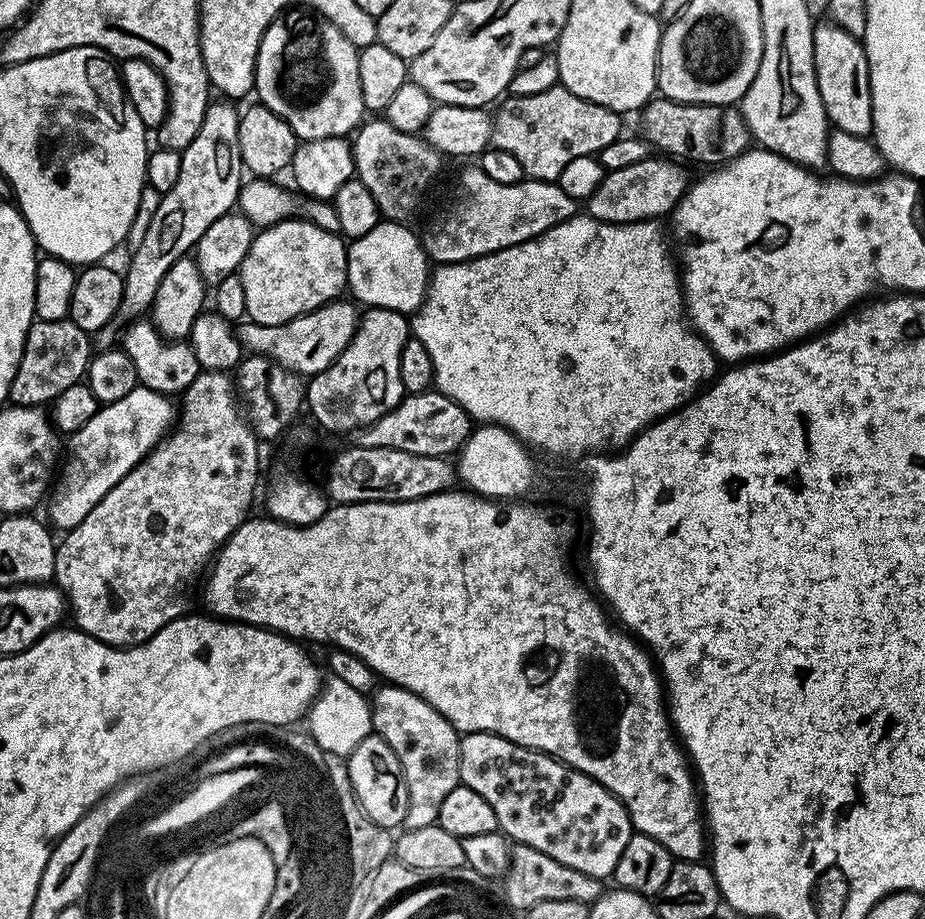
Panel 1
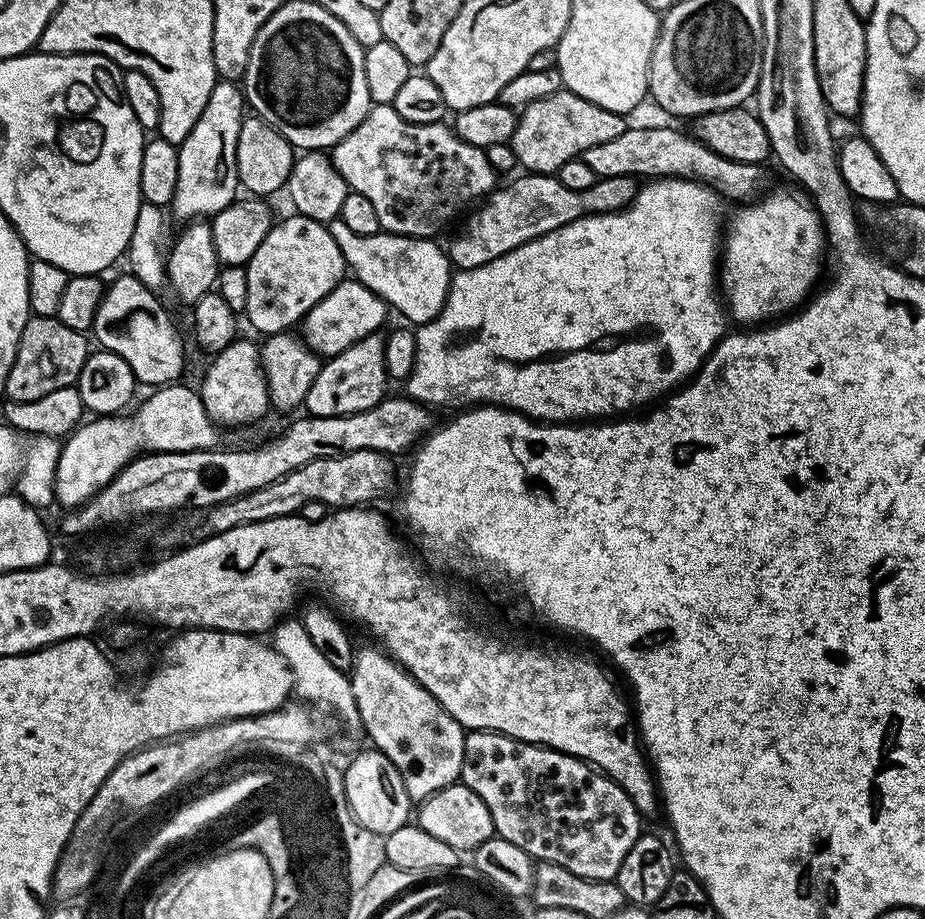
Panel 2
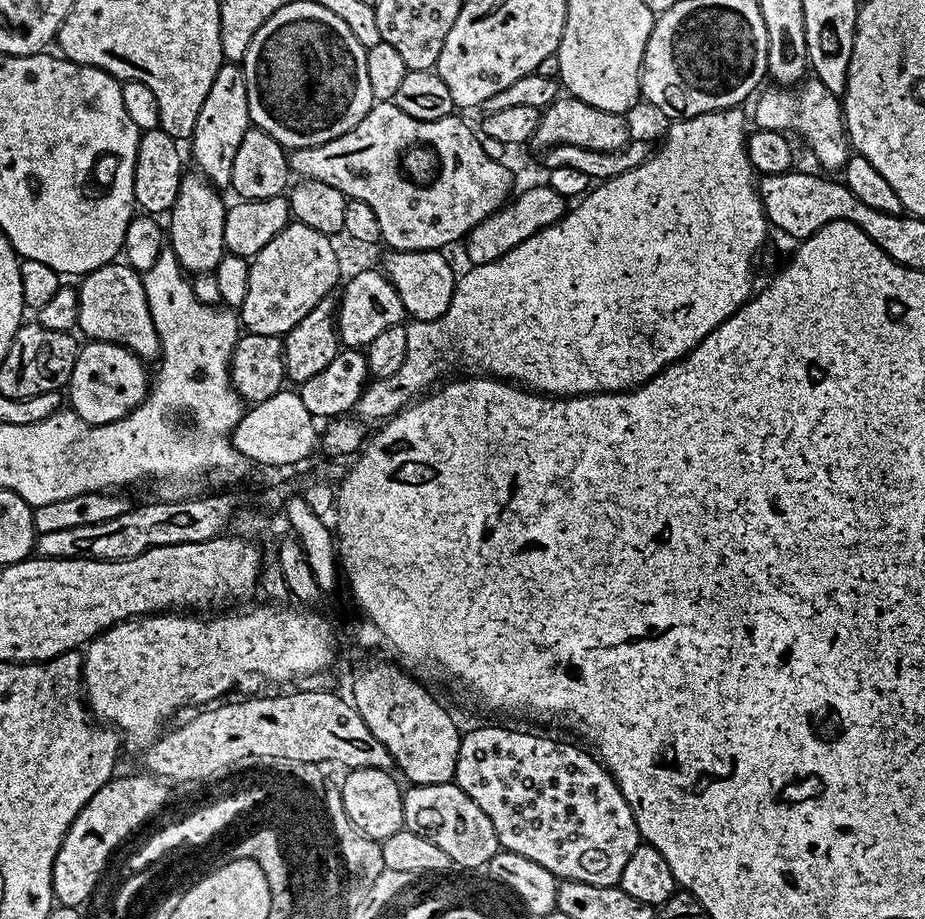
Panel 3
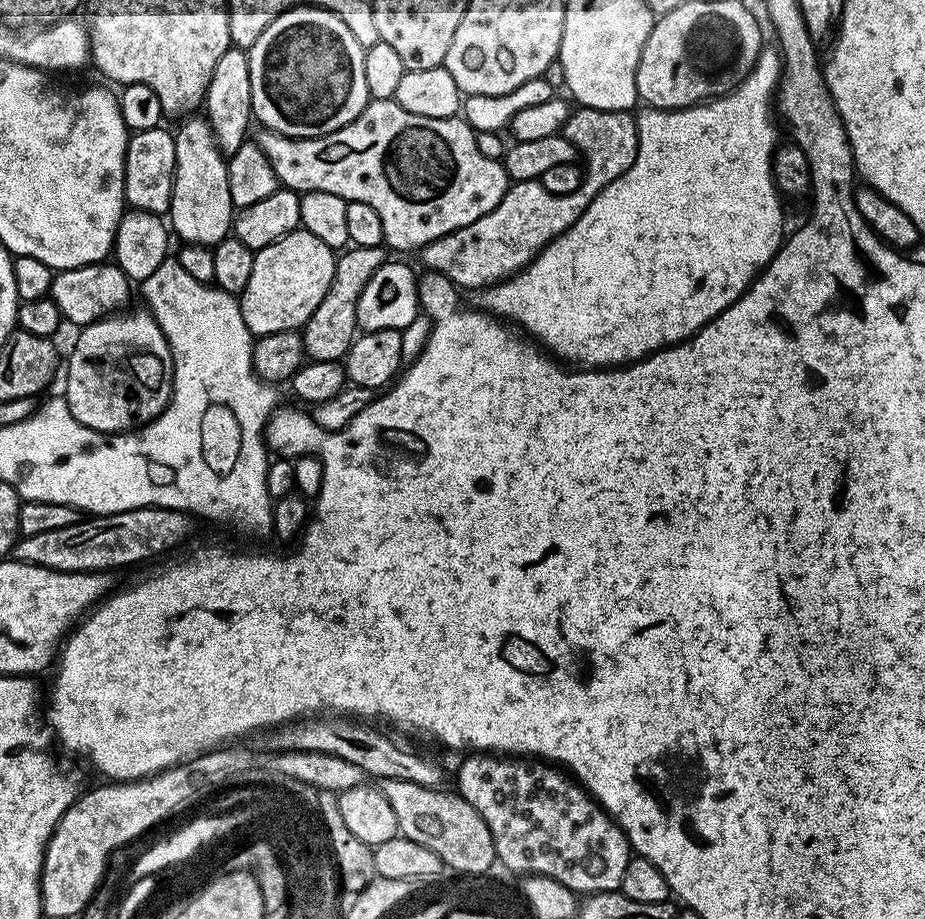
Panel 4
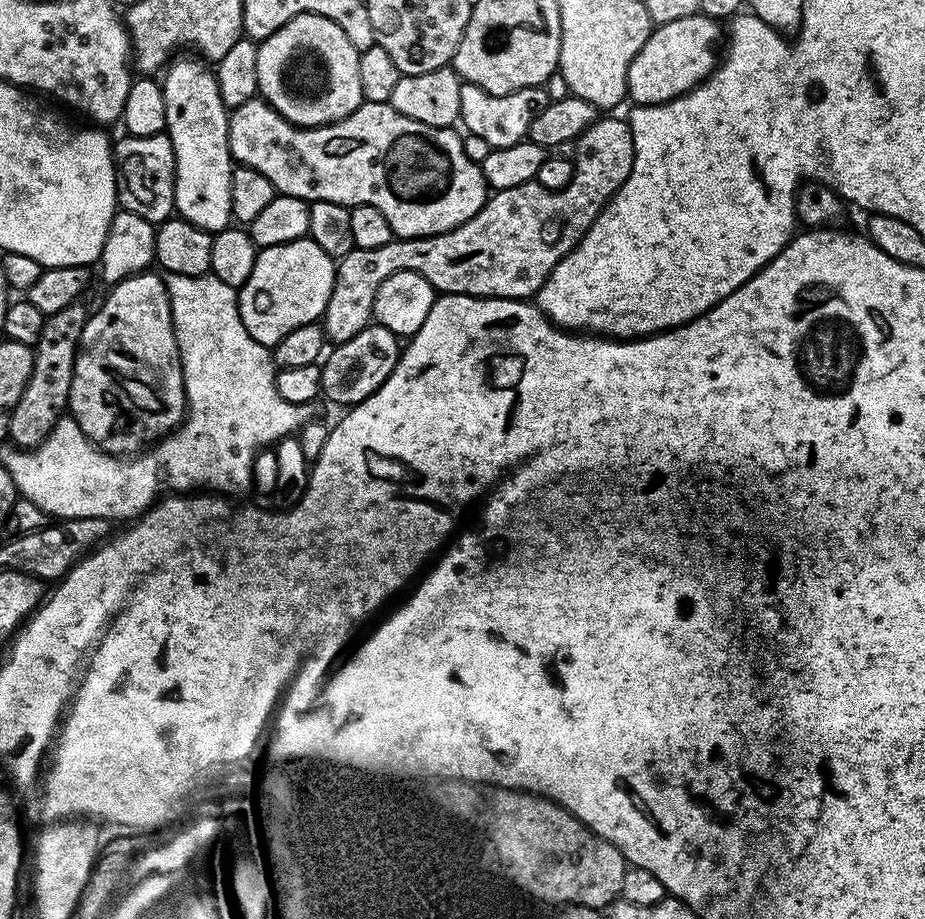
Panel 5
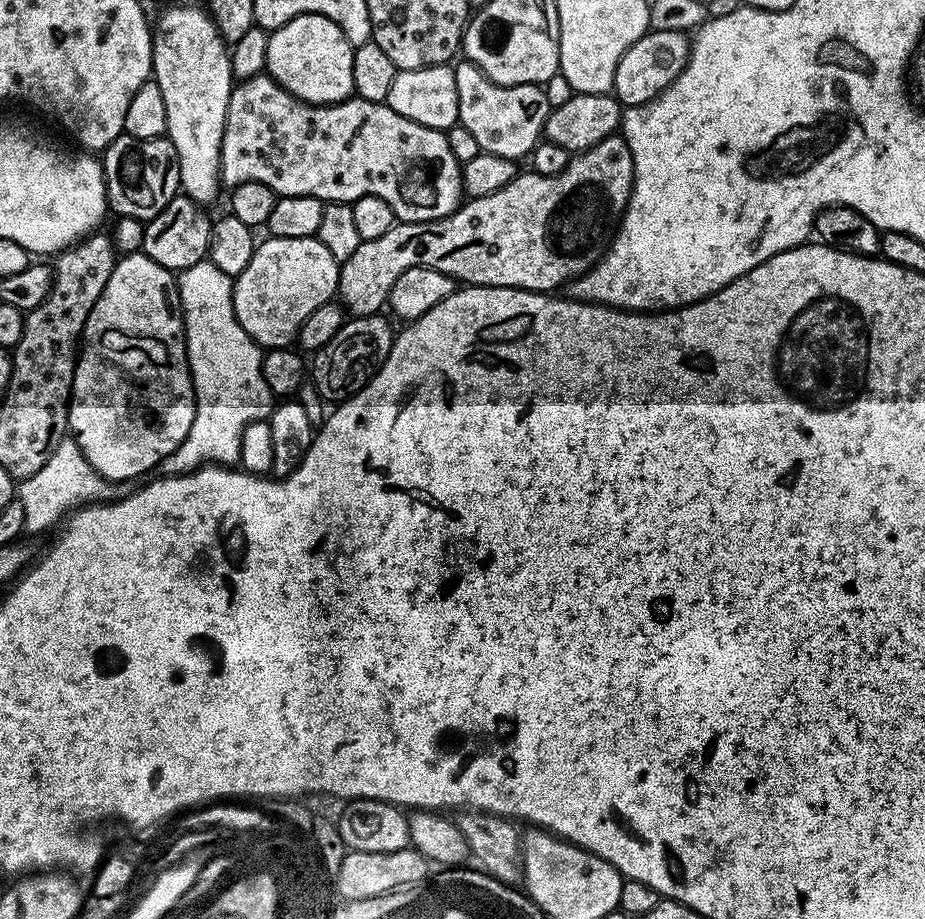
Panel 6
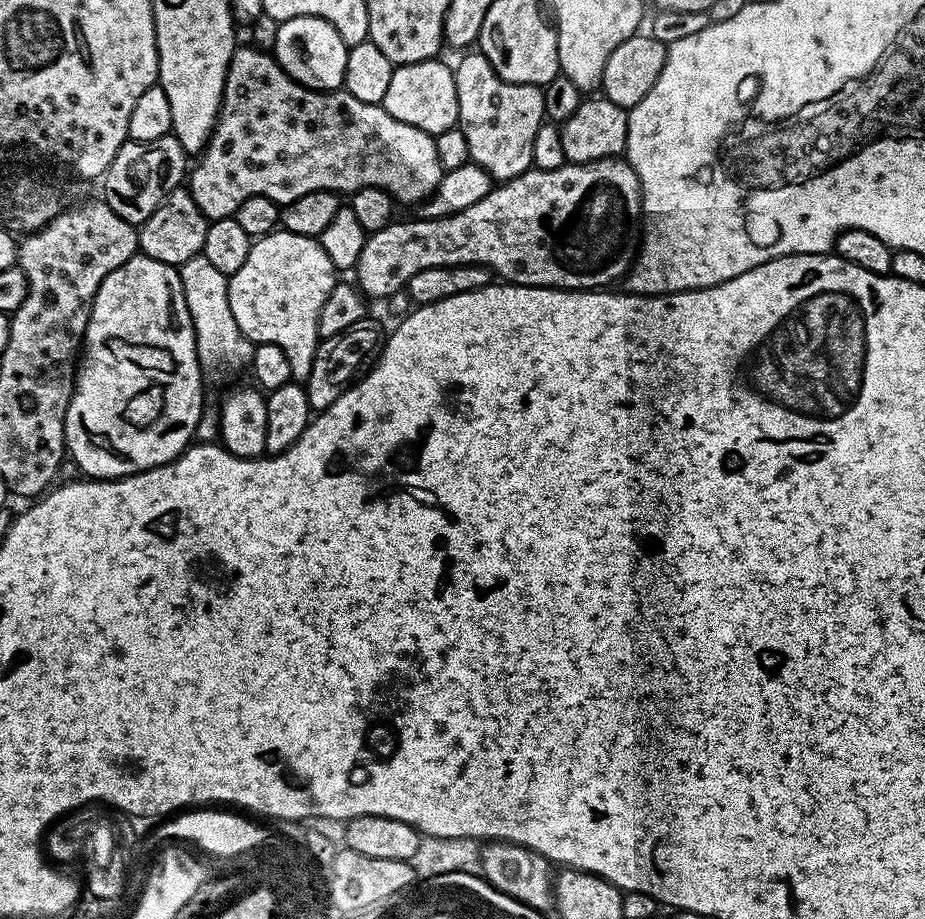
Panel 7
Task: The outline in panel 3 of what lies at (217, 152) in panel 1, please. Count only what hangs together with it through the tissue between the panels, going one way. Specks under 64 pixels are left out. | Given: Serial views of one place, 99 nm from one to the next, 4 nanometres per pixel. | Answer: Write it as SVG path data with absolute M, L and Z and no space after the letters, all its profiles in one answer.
M225 62L220 65L218 74L214 74L210 94L206 94L206 102L202 102L202 110L198 110L198 122L190 140L192 156L197 164L195 167L200 175L217 189L224 190L231 185L234 154L238 154L242 134L246 134L248 127L250 127L250 121L244 69L239 63Z

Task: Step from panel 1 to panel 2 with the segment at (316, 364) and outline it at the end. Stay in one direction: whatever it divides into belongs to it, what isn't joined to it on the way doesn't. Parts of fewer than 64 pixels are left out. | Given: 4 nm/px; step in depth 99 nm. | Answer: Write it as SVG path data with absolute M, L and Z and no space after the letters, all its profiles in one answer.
M345 278L338 287L330 290L326 298L322 298L307 312L302 321L302 339L310 350L314 350L321 358L331 358L342 354L342 350L349 348L367 336L377 335L381 331L384 319L390 316L390 309L384 299L374 290L370 290L355 278Z

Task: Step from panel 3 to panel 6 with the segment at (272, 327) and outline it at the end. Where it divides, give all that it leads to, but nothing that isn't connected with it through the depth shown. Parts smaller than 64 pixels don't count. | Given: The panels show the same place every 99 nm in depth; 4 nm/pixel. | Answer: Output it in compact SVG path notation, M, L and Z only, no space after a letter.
M269 235L267 239L261 239L257 243L250 258L250 266L246 266L246 270L242 270L242 274L235 277L232 289L234 310L246 334L250 334L257 344L265 349L286 348L297 339L306 318L310 318L310 314L314 314L318 306L329 303L337 295L340 287L340 264L334 254L330 254L330 250L326 250L326 246L322 246L322 242L315 236L278 238Z

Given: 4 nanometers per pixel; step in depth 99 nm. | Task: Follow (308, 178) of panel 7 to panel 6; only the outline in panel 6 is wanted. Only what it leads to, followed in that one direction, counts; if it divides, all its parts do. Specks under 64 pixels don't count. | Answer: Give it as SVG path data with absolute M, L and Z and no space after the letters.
M267 74L251 76L249 80L239 81L233 87L230 94L230 106L226 110L226 126L222 134L222 154L220 155L220 183L225 189L237 188L242 182L262 182L262 186L270 186L277 197L281 196L313 196L325 202L351 202L363 196L382 198L390 210L394 210L397 221L413 224L414 222L430 222L440 220L455 212L462 203L464 196L464 183L460 177L462 165L454 158L454 152L450 150L450 142L447 135L439 128L427 128L410 118L402 118L387 103L379 104L359 98L349 98L341 104L307 104L299 100L294 94L285 90L279 82Z

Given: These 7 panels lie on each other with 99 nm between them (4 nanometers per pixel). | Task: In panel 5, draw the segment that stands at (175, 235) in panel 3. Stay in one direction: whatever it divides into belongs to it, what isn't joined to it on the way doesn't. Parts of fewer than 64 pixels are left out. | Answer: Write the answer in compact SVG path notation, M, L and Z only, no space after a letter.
M173 59L162 79L166 98L166 133L173 143L176 159L174 208L179 219L215 234L229 227L232 220L230 178L234 161L228 141L230 110L222 102L215 71L203 59L192 59L196 60Z

